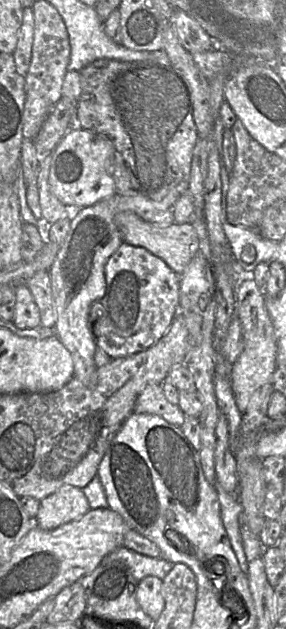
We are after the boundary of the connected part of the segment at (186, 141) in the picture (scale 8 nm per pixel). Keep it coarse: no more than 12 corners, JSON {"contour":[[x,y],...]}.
{"contour":[[150,60],[79,72],[74,124],[173,210],[198,138],[187,80]]}

